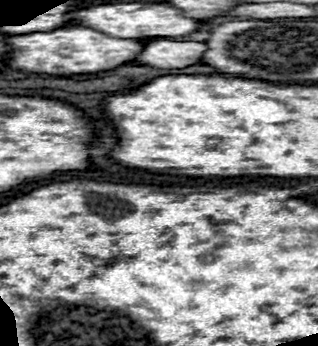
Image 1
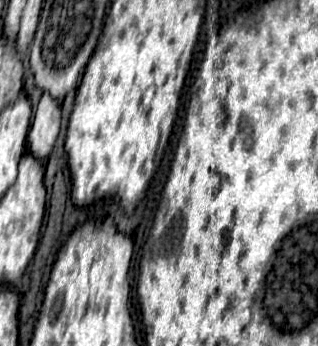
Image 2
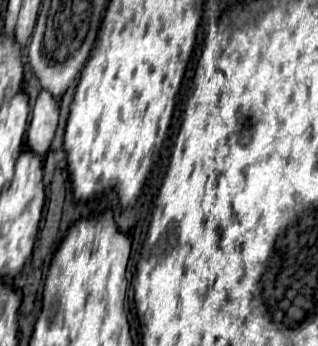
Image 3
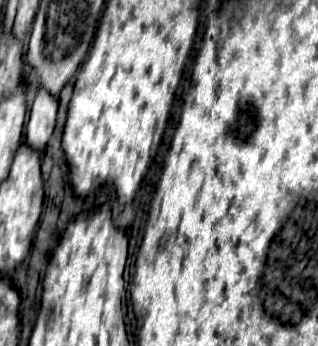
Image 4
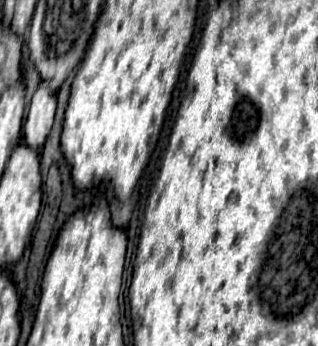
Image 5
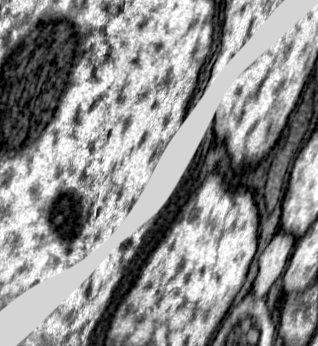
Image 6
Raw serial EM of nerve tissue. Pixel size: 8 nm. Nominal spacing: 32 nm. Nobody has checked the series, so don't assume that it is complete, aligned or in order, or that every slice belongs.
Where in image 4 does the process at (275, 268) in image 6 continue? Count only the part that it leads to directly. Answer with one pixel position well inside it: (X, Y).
(44, 111)

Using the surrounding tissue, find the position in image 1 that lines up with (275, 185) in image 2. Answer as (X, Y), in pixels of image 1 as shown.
(177, 288)

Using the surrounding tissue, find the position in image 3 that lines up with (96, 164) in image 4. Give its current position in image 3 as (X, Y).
(96, 164)

